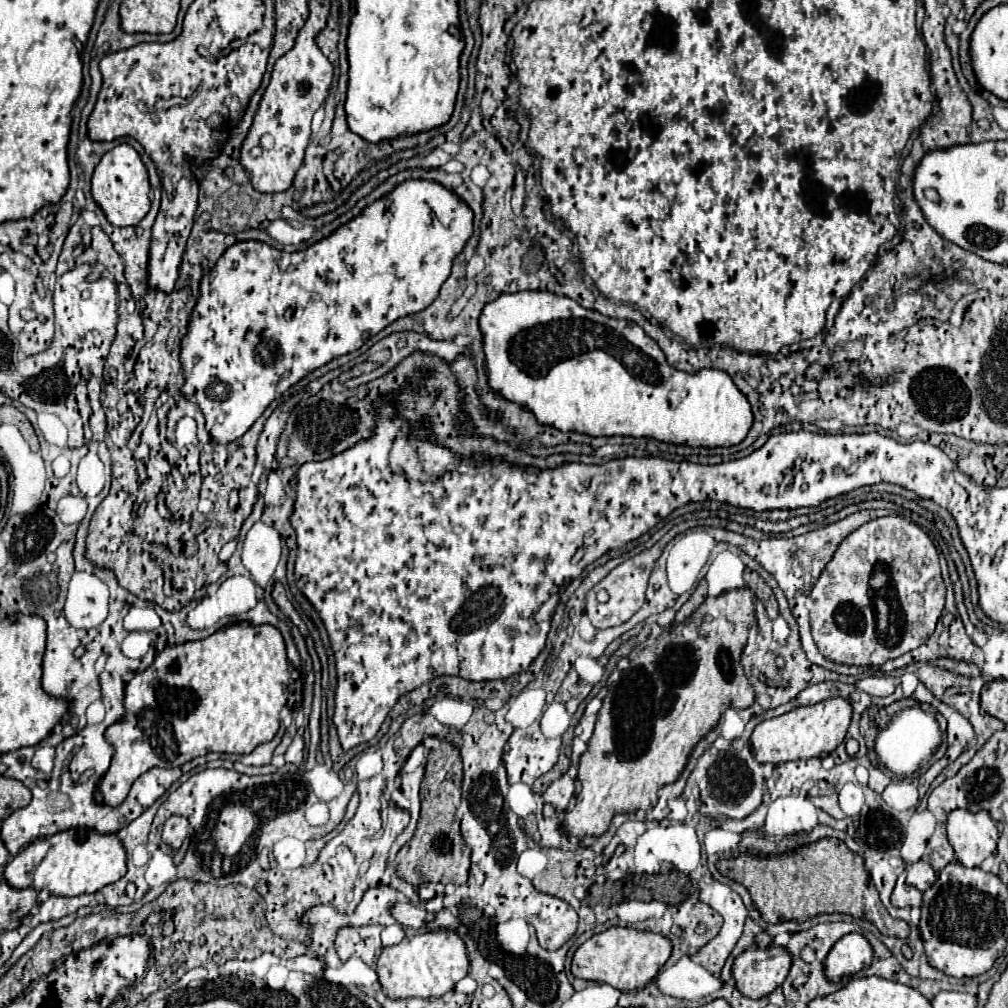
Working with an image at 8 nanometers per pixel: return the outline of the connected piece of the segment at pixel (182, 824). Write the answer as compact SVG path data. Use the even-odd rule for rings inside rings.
M172 815L166 819L164 823L164 831L162 831L162 839L172 845L174 849L178 849L182 845L182 841L188 837L190 833L190 823L186 817L182 815Z

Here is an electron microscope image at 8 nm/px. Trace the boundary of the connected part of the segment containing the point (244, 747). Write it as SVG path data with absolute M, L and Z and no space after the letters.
M240 621L226 625L200 641L168 645L156 655L154 663L136 673L126 685L126 717L108 727L106 739L114 747L112 765L102 777L100 789L104 803L120 805L132 783L152 767L180 767L206 753L252 753L260 743L272 741L280 727L280 711L286 705L286 685L290 663L280 631L274 625L250 625Z

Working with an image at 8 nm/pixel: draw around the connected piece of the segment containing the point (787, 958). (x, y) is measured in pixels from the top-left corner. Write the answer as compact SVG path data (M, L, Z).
M752 945L750 949L736 957L732 975L742 995L758 999L780 987L790 967L792 955L786 947L770 945L760 949Z

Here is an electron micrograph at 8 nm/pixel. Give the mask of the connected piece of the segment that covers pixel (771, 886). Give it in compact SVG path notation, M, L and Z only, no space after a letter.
M834 837L818 839L782 855L762 857L742 853L738 857L728 857L718 863L718 871L748 889L766 923L802 921L816 913L850 913L854 919L866 917L886 936L906 939L910 933L909 925L892 918L878 899L878 891L870 883L862 857Z

